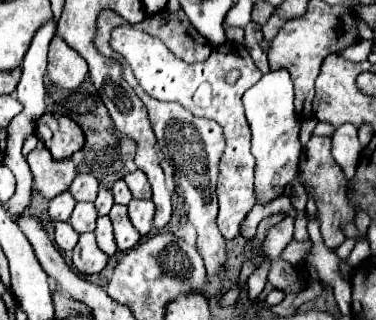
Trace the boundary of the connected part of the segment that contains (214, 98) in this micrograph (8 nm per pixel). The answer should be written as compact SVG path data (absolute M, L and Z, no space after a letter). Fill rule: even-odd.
M130 24L116 26L110 36L110 46L114 52L126 58L130 64L138 84L148 92L150 96L158 100L170 100L178 102L184 108L188 108L194 116L216 120L224 128L226 136L226 150L220 160L220 176L218 176L218 200L220 200L220 212L218 212L218 228L226 240L236 238L240 234L240 224L246 218L246 214L256 204L254 194L254 156L250 152L250 126L244 116L242 106L242 94L254 86L262 74L252 62L248 50L244 44L236 42L224 42L220 46L214 46L210 56L202 62L186 64L180 58L176 58L166 44L160 38L154 38L146 34L144 30L138 30ZM232 68L238 68L242 72L240 80L236 84L226 84L224 76Z

